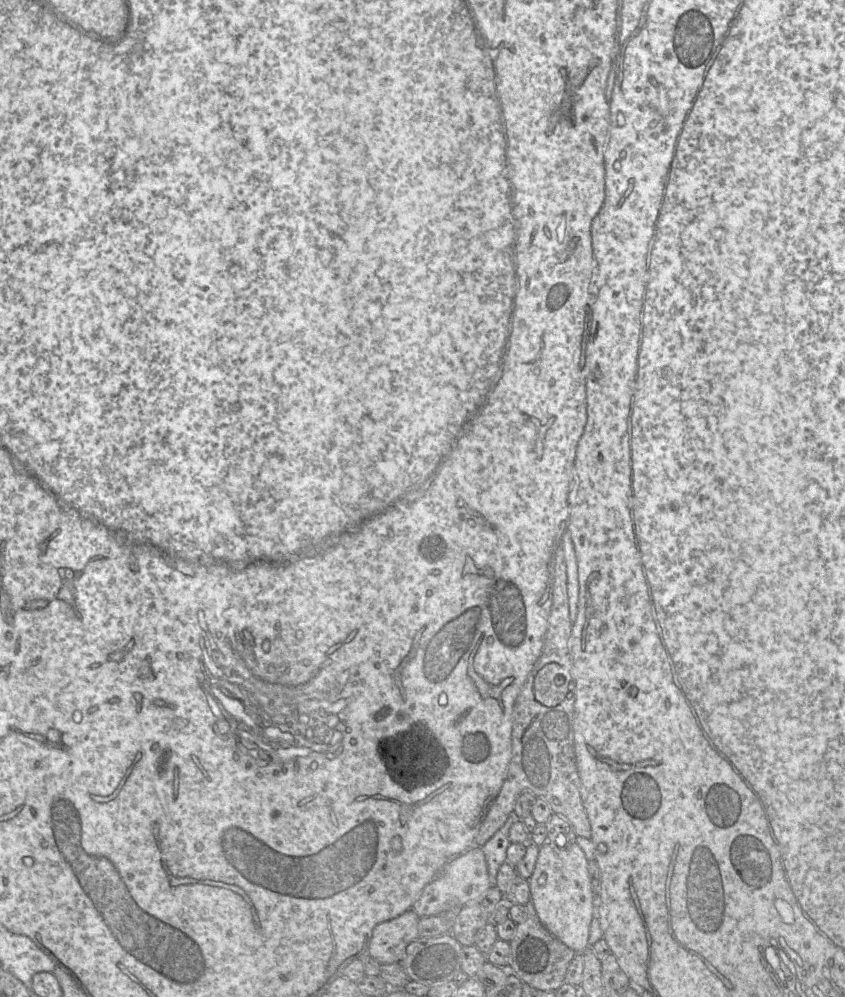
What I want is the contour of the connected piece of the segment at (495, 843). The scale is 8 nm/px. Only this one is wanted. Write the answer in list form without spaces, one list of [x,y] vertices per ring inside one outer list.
[[[511,814],[504,825],[482,846],[492,885],[495,885],[500,866],[507,860],[506,850],[510,844],[509,830],[517,820],[519,820],[519,817]]]

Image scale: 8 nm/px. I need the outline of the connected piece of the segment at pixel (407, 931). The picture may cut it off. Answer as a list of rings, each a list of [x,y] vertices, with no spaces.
[[[409,909],[400,916],[377,924],[368,944],[367,954],[379,964],[398,963],[407,946],[419,938],[420,917]]]

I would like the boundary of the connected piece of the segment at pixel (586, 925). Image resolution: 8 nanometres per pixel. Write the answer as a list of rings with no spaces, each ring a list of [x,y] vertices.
[[[546,842],[539,847],[534,871],[528,879],[530,899],[543,926],[560,942],[577,953],[589,948],[590,926],[595,917],[594,895],[588,861],[577,843],[557,847]]]

